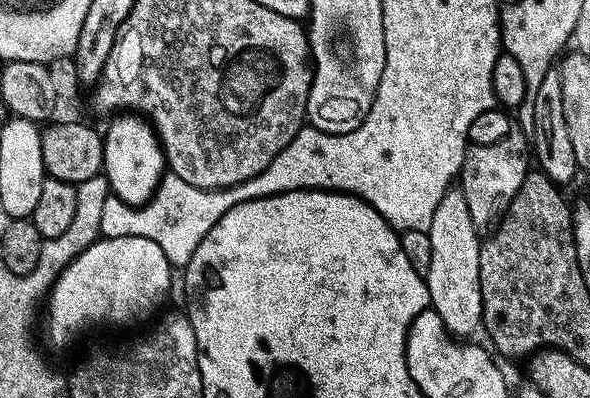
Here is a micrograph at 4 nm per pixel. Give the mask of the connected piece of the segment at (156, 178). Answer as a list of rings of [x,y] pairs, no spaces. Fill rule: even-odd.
[[[122,115],[110,125],[110,130],[105,130],[104,140],[106,142],[106,167],[104,174],[110,180],[110,192],[118,197],[126,205],[135,207],[146,205],[154,198],[154,192],[162,178],[167,176],[168,166],[166,164],[166,152],[162,149],[162,142],[159,141],[154,126],[149,121],[138,115]]]

